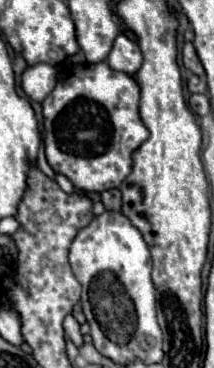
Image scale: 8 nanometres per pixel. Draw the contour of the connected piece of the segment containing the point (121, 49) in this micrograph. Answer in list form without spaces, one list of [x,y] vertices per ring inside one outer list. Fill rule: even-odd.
[[[118,34],[114,40],[114,46],[108,54],[108,64],[114,70],[126,72],[126,74],[136,74],[140,64],[142,64],[142,52],[140,52],[136,42],[132,42],[124,34]]]

